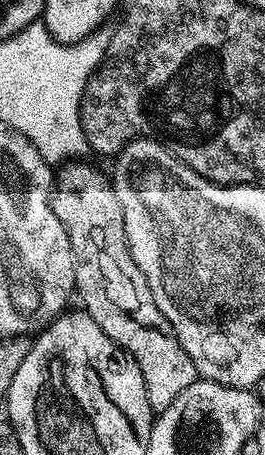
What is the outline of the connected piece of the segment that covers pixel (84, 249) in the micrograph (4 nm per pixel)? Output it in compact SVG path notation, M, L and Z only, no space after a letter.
M78 162L71 163L69 166L63 167L58 174L58 187L52 193L52 209L54 214L58 214L58 218L62 222L62 226L66 230L66 234L70 238L70 246L72 253L76 259L76 287L78 300L82 303L83 311L90 314L90 318L94 318L94 322L98 322L98 326L102 326L102 330L116 343L120 348L124 349L129 356L134 358L134 362L138 366L138 370L142 370L142 378L146 382L146 398L150 402L153 413L159 414L164 412L170 406L170 402L174 402L174 398L178 398L178 394L182 394L182 390L186 390L186 386L195 384L198 379L198 373L194 362L190 358L190 354L186 354L186 350L182 350L182 346L178 342L178 338L172 329L172 323L158 310L158 306L154 302L154 294L150 294L150 286L146 282L146 278L142 274L142 270L138 270L138 266L134 262L134 258L128 249L126 242L126 234L124 233L124 219L122 218L122 208L118 206L118 198L114 194L111 183L107 179L104 180L98 173L94 172L90 167Z

